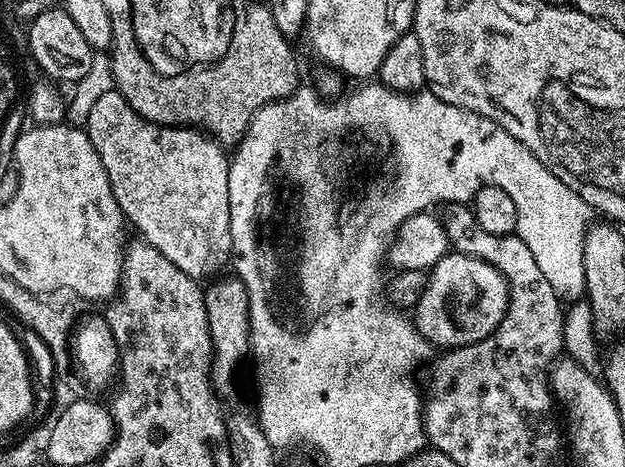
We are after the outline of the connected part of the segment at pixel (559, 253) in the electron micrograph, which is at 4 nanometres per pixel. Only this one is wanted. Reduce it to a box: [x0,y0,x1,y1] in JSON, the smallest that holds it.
[328,81,594,301]

